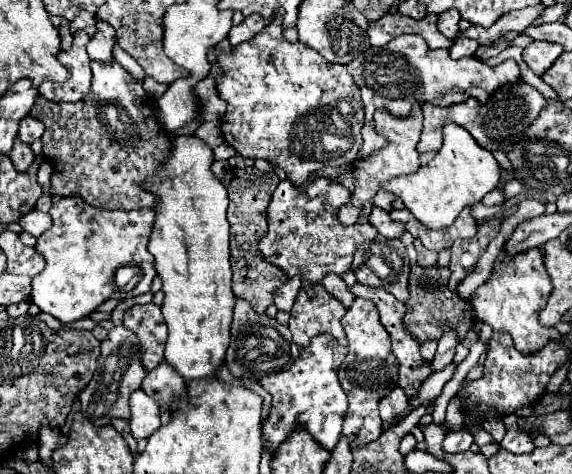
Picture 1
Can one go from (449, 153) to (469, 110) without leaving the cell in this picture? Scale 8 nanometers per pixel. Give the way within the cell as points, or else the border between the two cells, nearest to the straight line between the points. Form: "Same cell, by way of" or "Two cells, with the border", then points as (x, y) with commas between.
Two cells, with the border (435, 154), (442, 146), (443, 135), (441, 134), (441, 128), (448, 123), (456, 123), (456, 125), (464, 127), (482, 149), (493, 153)

